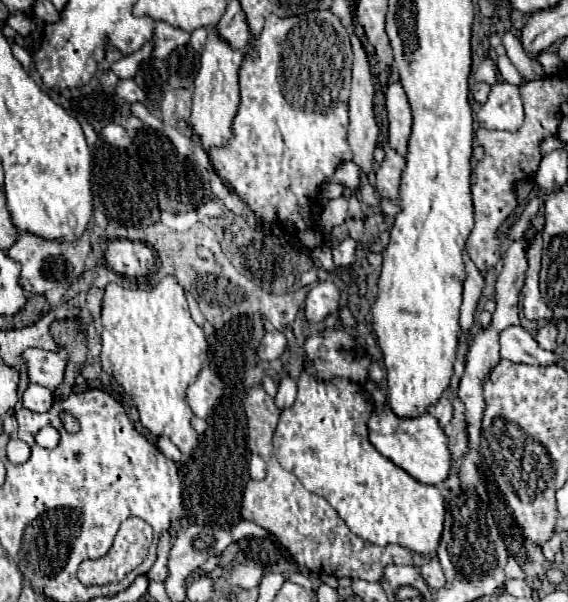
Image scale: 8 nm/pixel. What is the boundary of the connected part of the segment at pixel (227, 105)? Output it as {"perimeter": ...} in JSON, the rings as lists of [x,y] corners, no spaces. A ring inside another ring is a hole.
{"perimeter":[[[209,29],[207,47],[201,57],[201,69],[195,77],[195,97],[191,105],[191,129],[199,139],[199,145],[209,151],[211,147],[225,147],[233,137],[233,117],[239,109],[239,67],[245,59],[243,51],[229,49],[221,41],[215,29]]]}

